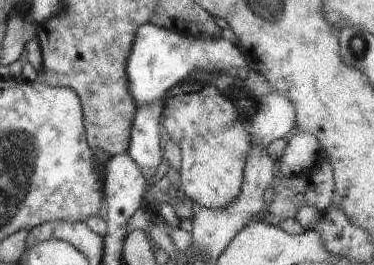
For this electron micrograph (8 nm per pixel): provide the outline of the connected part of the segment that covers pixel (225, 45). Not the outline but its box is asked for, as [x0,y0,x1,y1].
[127,21,248,110]

